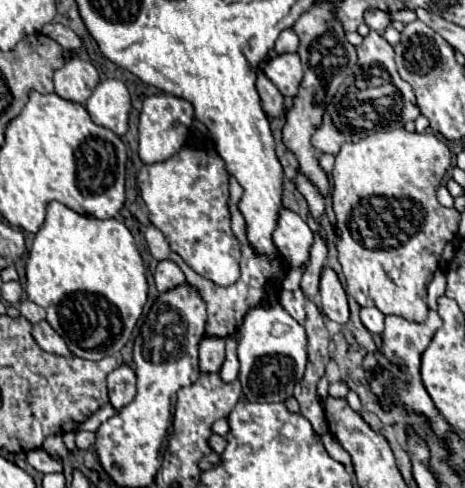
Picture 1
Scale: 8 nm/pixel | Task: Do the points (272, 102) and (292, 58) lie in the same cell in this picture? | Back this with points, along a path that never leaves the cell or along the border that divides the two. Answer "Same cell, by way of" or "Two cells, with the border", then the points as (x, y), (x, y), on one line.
Two cells, with the border (262, 69), (266, 77), (276, 85), (280, 93), (287, 100)

